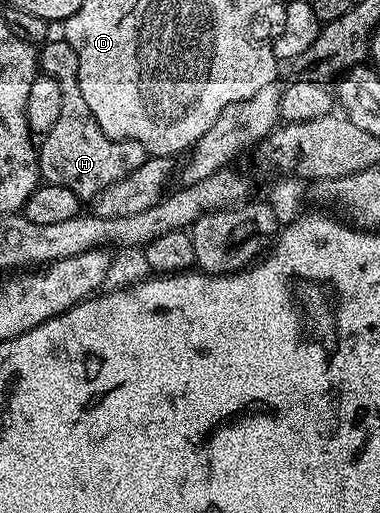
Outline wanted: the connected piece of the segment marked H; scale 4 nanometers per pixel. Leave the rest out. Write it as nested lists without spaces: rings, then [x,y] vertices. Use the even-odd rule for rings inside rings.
[[[45,41],[39,48],[39,68],[44,75],[59,82],[63,94],[63,111],[55,121],[55,126],[40,141],[37,148],[37,165],[44,183],[67,186],[82,201],[92,201],[100,192],[107,190],[115,182],[127,178],[147,159],[145,147],[134,140],[113,140],[95,122],[87,102],[83,102],[83,90],[79,90],[79,58],[67,41]]]

